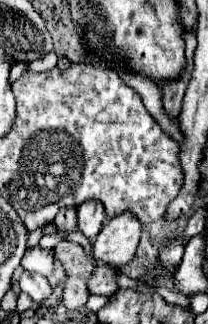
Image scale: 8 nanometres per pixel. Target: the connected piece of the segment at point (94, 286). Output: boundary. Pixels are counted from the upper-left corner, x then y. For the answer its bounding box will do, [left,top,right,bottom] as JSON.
[87,267,117,297]

